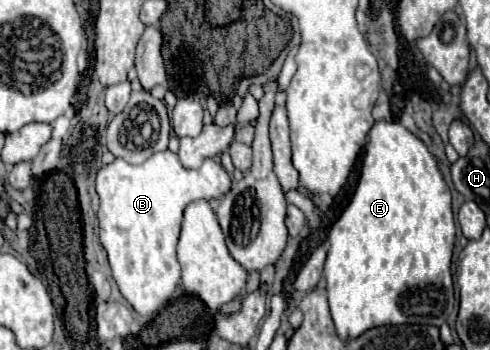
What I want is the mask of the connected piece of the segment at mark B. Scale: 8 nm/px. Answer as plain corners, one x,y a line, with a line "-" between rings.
170,150
154,154
140,166
116,158
112,164
98,170
100,242
108,252
112,276
122,296
138,314
160,312
180,282
176,244
184,206
194,200
220,198
230,188
232,178
218,162
208,158
200,168
186,170
180,166
178,154

